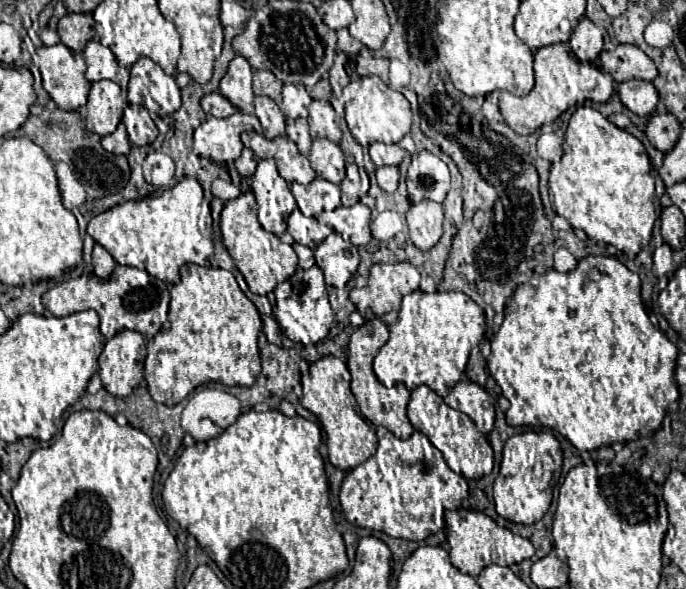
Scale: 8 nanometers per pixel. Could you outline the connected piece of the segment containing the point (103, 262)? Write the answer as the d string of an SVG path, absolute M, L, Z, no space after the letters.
M95 244L93 248L93 270L99 278L107 278L113 270L115 270L117 262L113 260L113 256L101 246L101 244Z

